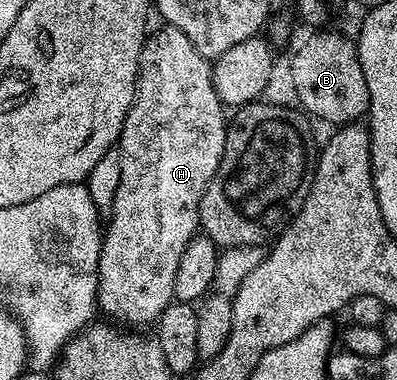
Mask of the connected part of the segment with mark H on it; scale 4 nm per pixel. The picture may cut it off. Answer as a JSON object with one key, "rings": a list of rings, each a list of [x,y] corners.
{"rings":[[[165,24],[160,27],[162,30],[154,29],[148,35],[141,49],[139,56],[139,68],[137,69],[137,87],[131,108],[125,117],[125,123],[121,129],[119,139],[119,151],[121,150],[121,167],[115,173],[117,191],[115,192],[115,208],[112,216],[107,220],[107,225],[103,230],[101,239],[101,255],[99,256],[99,268],[97,269],[97,305],[100,313],[106,314],[106,319],[112,320],[117,324],[124,324],[129,328],[145,328],[145,325],[156,323],[161,317],[161,313],[169,307],[170,302],[174,301],[173,289],[175,288],[175,272],[179,272],[179,260],[187,248],[187,244],[192,238],[198,237],[201,217],[199,216],[199,204],[203,192],[207,188],[209,181],[215,176],[219,164],[223,160],[223,148],[225,147],[225,131],[227,129],[227,114],[223,111],[222,102],[212,84],[212,70],[210,59],[204,58],[179,32],[179,28]]]}

